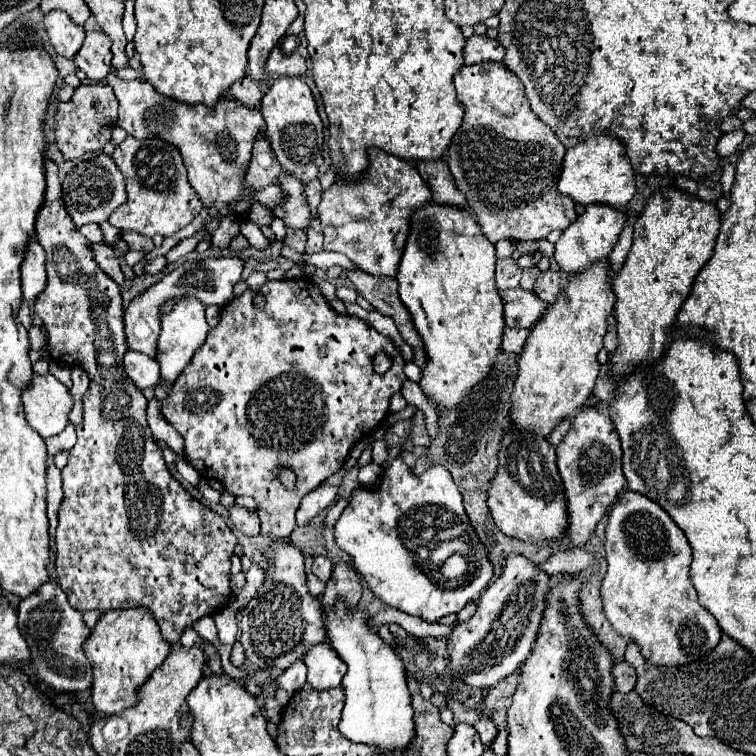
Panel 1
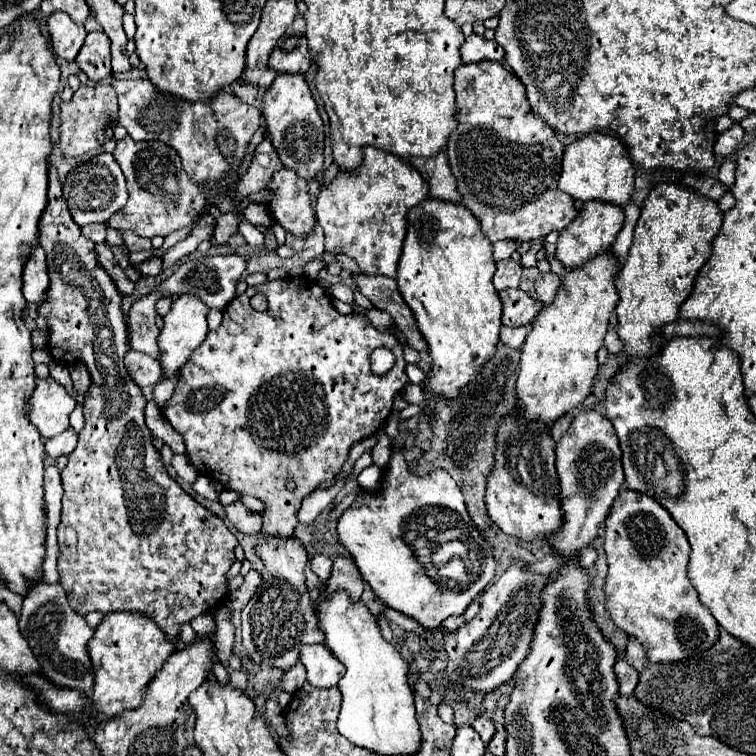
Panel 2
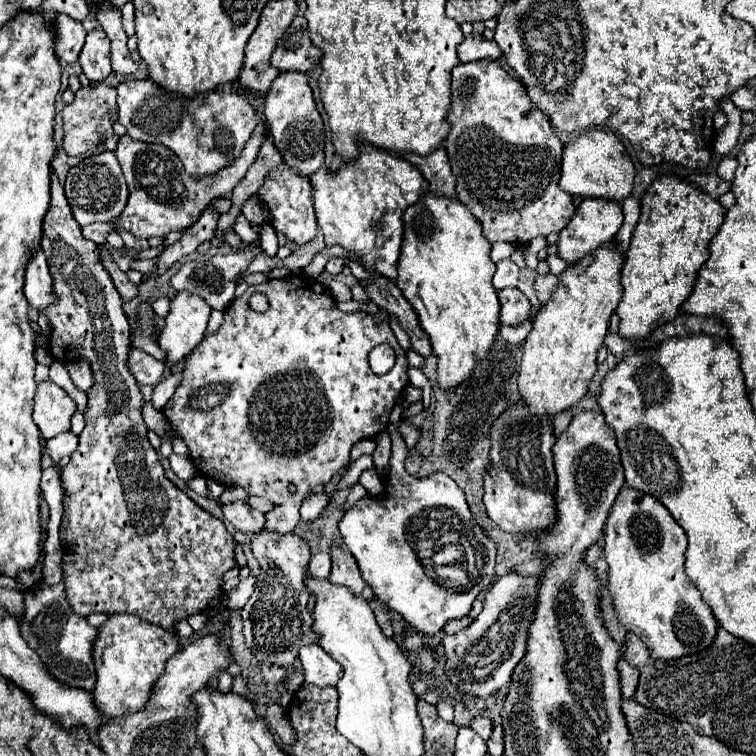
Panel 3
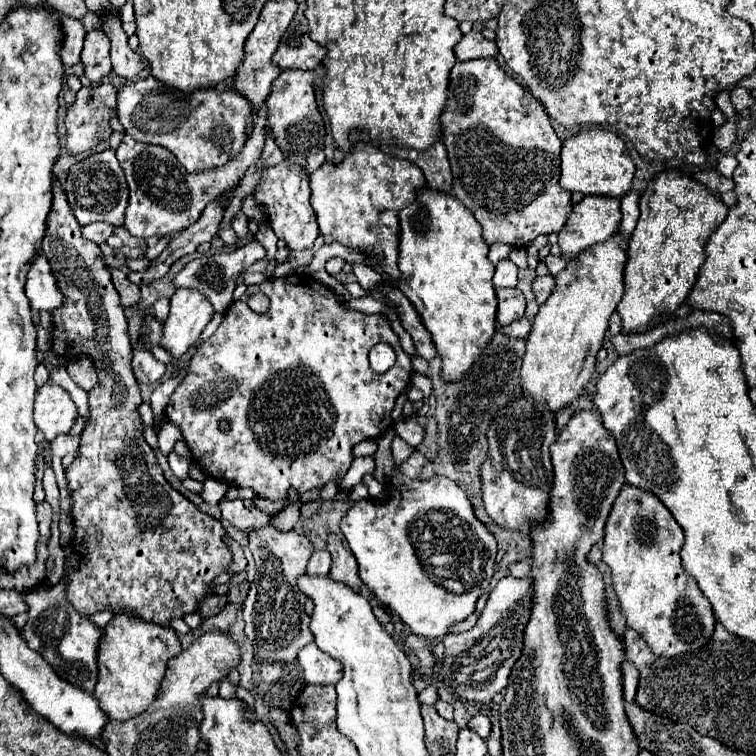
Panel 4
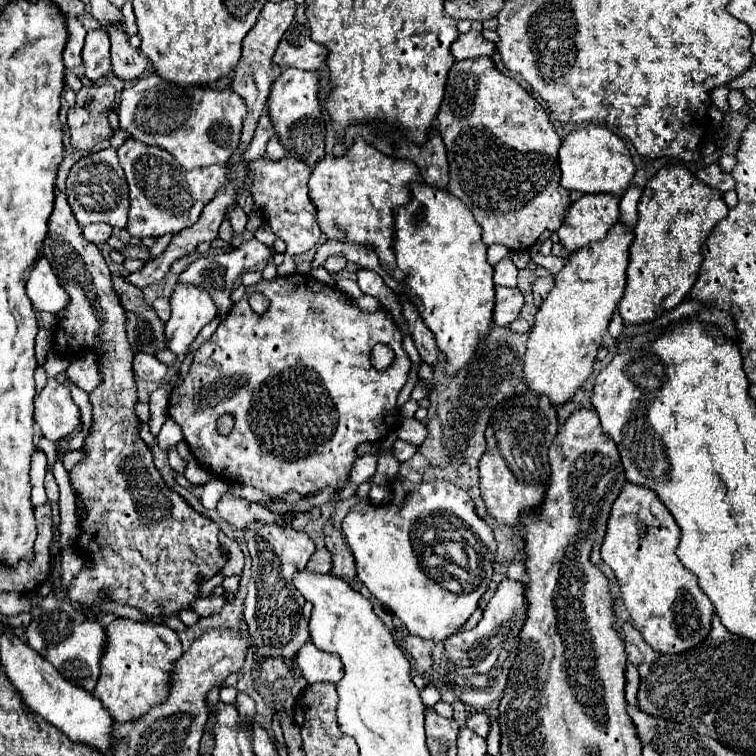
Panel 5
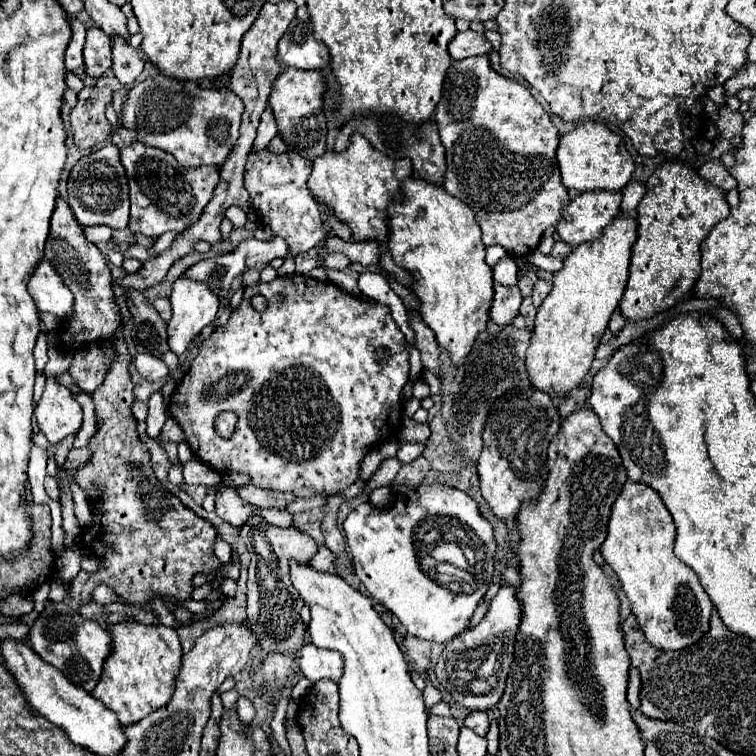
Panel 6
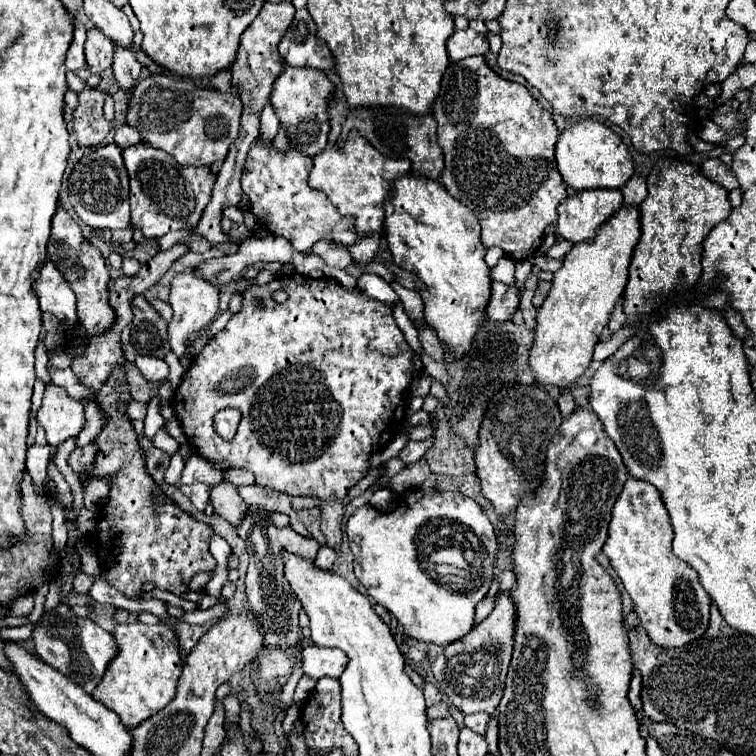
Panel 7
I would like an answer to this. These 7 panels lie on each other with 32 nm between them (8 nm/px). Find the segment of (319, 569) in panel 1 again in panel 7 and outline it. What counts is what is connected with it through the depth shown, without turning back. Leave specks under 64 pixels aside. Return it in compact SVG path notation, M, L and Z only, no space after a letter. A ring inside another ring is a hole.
M322 546L314 558L314 566L320 568L320 570L332 570L334 566L334 560L336 560L336 552L328 546Z

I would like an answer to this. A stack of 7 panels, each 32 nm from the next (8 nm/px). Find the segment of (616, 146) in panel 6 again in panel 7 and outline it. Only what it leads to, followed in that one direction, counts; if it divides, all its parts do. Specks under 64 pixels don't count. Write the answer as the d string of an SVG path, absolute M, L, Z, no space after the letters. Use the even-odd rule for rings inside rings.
M592 118L578 120L570 128L560 132L556 144L556 164L564 178L564 184L574 190L620 190L634 174L632 156L622 138L606 124Z

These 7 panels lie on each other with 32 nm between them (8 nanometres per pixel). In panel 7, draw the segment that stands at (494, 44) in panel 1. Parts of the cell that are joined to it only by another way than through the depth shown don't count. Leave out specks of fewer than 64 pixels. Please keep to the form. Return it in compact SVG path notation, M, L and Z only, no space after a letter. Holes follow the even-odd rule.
M456 30L452 34L452 38L446 42L446 50L452 62L468 58L468 56L478 56L478 54L486 54L490 50L490 44L486 40L486 36L474 32L474 30Z

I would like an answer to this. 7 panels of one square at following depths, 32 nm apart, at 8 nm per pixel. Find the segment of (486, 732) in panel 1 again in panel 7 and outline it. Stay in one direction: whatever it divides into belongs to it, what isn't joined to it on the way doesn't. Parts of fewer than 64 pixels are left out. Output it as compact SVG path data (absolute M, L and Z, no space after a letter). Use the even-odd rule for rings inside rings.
M478 712L478 714L468 714L464 718L464 726L474 730L476 734L486 734L486 728L488 728L488 720L490 716L484 714L484 712Z

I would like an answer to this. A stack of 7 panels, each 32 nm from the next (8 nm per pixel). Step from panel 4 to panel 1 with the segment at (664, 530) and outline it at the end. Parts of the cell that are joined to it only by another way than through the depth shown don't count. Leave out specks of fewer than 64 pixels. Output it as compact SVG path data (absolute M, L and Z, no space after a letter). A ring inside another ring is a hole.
M624 492L606 526L608 572L600 596L614 632L640 646L640 654L658 666L684 666L710 654L722 638L718 622L698 604L690 582L692 548L684 532L650 498Z

